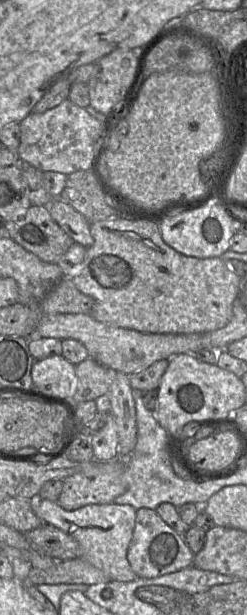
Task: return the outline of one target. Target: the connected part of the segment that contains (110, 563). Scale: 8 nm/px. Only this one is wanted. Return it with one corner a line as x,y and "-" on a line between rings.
46,499
32,501
36,516
49,525
53,525
77,541
81,557
100,569
108,580
131,582
137,575
127,559
127,551
132,540
136,520
136,509
126,504
90,504
68,511
57,502

